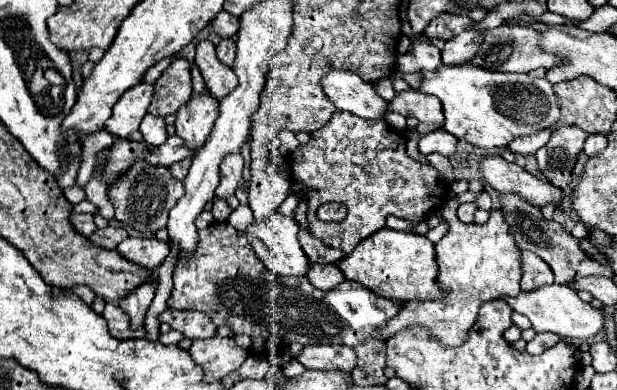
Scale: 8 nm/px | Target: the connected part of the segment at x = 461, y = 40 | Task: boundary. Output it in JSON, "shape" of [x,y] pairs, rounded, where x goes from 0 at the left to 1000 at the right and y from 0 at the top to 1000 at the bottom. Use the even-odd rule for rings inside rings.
{"shape":[[[754,79],[754,85],[728,100],[721,110],[718,136],[715,136],[718,162],[721,167],[744,167],[744,162],[760,156],[770,141],[776,110],[780,110],[780,85],[773,85],[773,79]]]}

